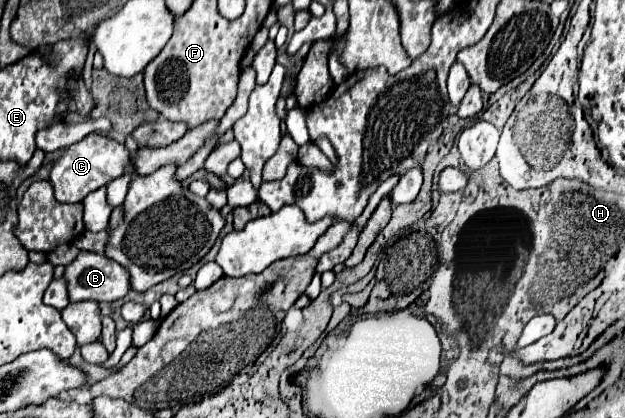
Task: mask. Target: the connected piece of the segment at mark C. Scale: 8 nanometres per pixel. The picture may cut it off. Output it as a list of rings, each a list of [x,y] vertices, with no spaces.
[[[91,133],[85,139],[73,143],[65,149],[65,153],[55,161],[51,169],[51,185],[55,189],[55,197],[61,199],[61,203],[77,203],[83,201],[87,193],[99,189],[101,185],[107,185],[111,179],[123,175],[123,165],[129,159],[129,151],[119,141],[101,135]]]

